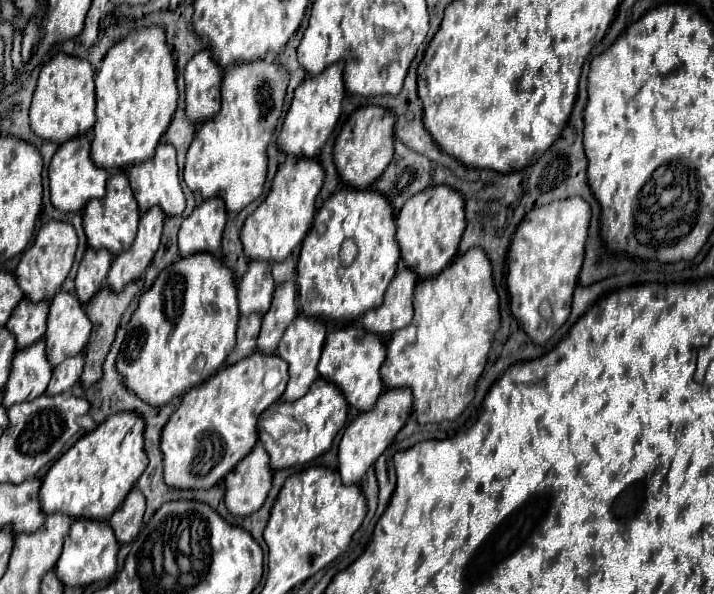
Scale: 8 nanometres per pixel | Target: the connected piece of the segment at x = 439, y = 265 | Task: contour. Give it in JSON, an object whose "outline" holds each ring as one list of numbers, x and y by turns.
{"outline":[[431,186,403,206,397,214,397,242,401,248,403,264,413,270,421,280,435,278,455,256,459,240,465,230,463,196,449,186]]}

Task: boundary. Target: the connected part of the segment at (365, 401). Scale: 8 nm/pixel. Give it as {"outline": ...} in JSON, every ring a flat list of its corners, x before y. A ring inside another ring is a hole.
{"outline":[[345,326,345,328,333,330,327,336,317,370,323,380,335,384,343,392,347,404,351,404,359,412,367,412,375,406,379,394,383,392,383,382,379,376,383,358,385,358,385,346,383,346,381,336,363,334,359,326]]}

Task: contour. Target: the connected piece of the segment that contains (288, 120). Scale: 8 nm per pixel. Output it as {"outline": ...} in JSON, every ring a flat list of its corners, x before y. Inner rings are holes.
{"outline":[[343,62,331,64,323,74,309,76,303,80,303,84,297,86,295,98,287,110,287,116,283,120,281,132,277,136,277,146,281,152,299,156,299,158,315,158,321,150,321,146,331,136,339,114,341,114,341,100,345,96,343,90]]}

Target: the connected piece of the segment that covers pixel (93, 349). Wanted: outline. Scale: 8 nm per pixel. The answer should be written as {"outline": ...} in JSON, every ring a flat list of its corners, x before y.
{"outline":[[137,280,137,282,129,284,129,286,125,286,125,290,119,292,119,294,111,292,109,288,103,288,103,290,99,290,99,294,95,294,95,298,91,298,91,302,85,306,85,312,87,312,89,320,93,322,93,330,91,330,89,342,87,342,87,346,85,346,85,370,83,370,83,374,81,374,81,386,83,386,83,388,93,386,93,384,101,378,101,374,103,374,103,372,101,372,101,366,103,366,103,360,105,360,105,356,107,356,107,350,111,348,111,342,115,340,115,330,117,330,117,326,119,326,119,322,121,322,121,316,123,316,123,312,127,310,127,306,131,304,133,296,141,290,141,286,143,286,143,282]]}

